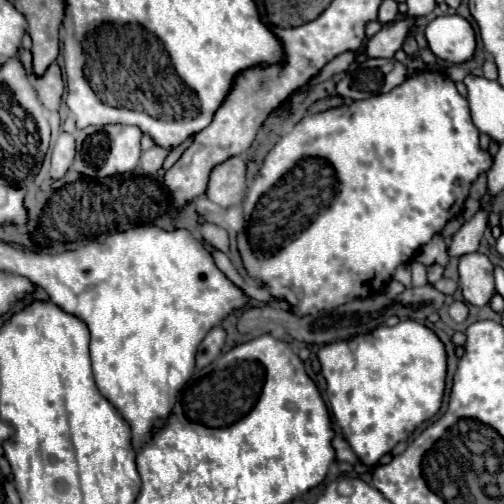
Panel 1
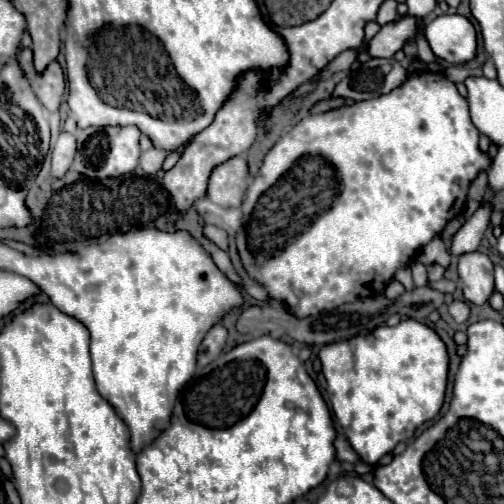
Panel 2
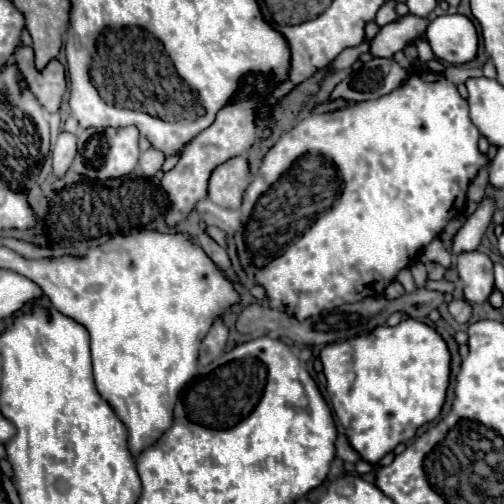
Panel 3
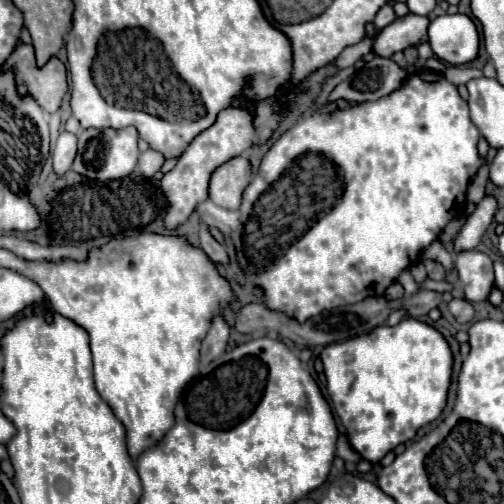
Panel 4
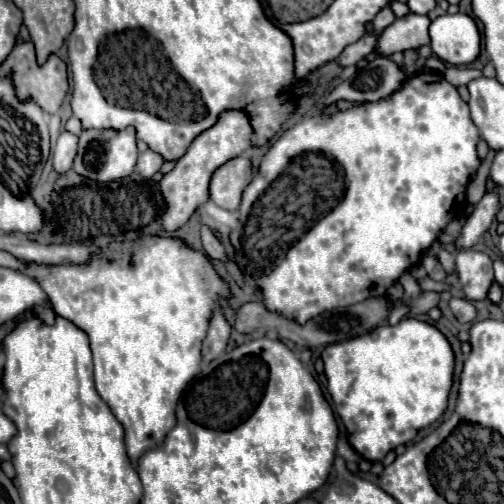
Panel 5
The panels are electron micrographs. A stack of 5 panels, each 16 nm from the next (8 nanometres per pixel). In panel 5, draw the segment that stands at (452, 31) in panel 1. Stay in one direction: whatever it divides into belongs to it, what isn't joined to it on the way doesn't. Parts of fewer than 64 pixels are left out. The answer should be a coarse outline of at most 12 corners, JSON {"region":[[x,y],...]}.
{"region":[[468,14],[430,24],[434,54],[464,66],[480,54],[480,32]]}

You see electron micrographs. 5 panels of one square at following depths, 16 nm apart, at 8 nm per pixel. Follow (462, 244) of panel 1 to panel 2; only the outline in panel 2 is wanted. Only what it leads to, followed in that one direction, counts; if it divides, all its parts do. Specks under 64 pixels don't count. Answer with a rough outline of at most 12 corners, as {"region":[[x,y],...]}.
{"region":[[482,202],[452,240],[452,254],[474,252],[490,224],[492,202]]}

